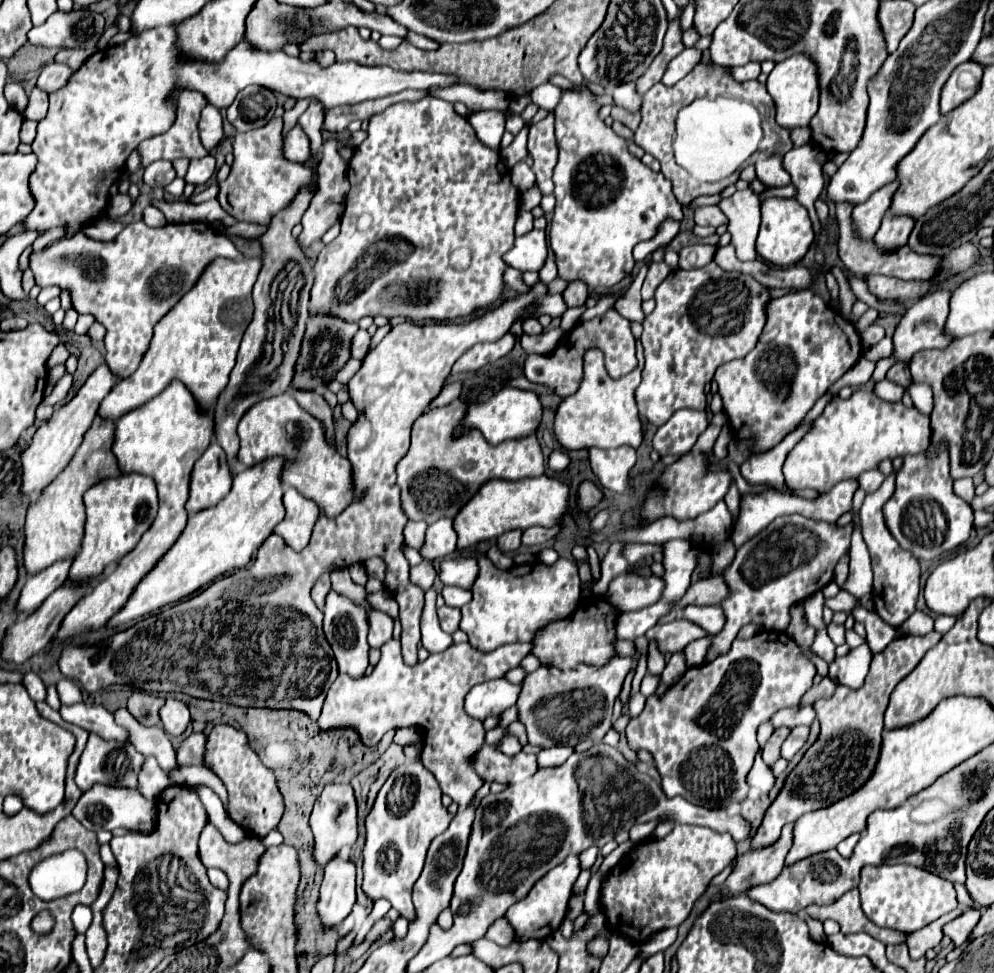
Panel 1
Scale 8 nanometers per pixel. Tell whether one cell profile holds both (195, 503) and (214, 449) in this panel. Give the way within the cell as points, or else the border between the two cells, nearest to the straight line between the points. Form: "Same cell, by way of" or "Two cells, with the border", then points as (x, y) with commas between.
Same cell, by way of (194, 481)

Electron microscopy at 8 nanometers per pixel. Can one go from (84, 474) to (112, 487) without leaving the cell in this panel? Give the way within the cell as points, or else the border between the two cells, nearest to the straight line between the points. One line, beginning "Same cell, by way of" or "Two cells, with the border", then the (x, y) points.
Two cells, with the border (75, 558), (80, 552), (82, 539), (84, 538), (84, 525), (86, 524), (85, 492), (100, 481), (107, 478), (116, 478), (119, 474)

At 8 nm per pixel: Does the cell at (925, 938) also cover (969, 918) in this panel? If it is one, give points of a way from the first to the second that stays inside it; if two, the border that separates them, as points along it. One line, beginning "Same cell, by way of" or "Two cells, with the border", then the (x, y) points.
Two cells, with the border (944, 935), (942, 927), (947, 922), (950, 922), (951, 920), (957, 918), (957, 916), (960, 916), (964, 912), (964, 909)

